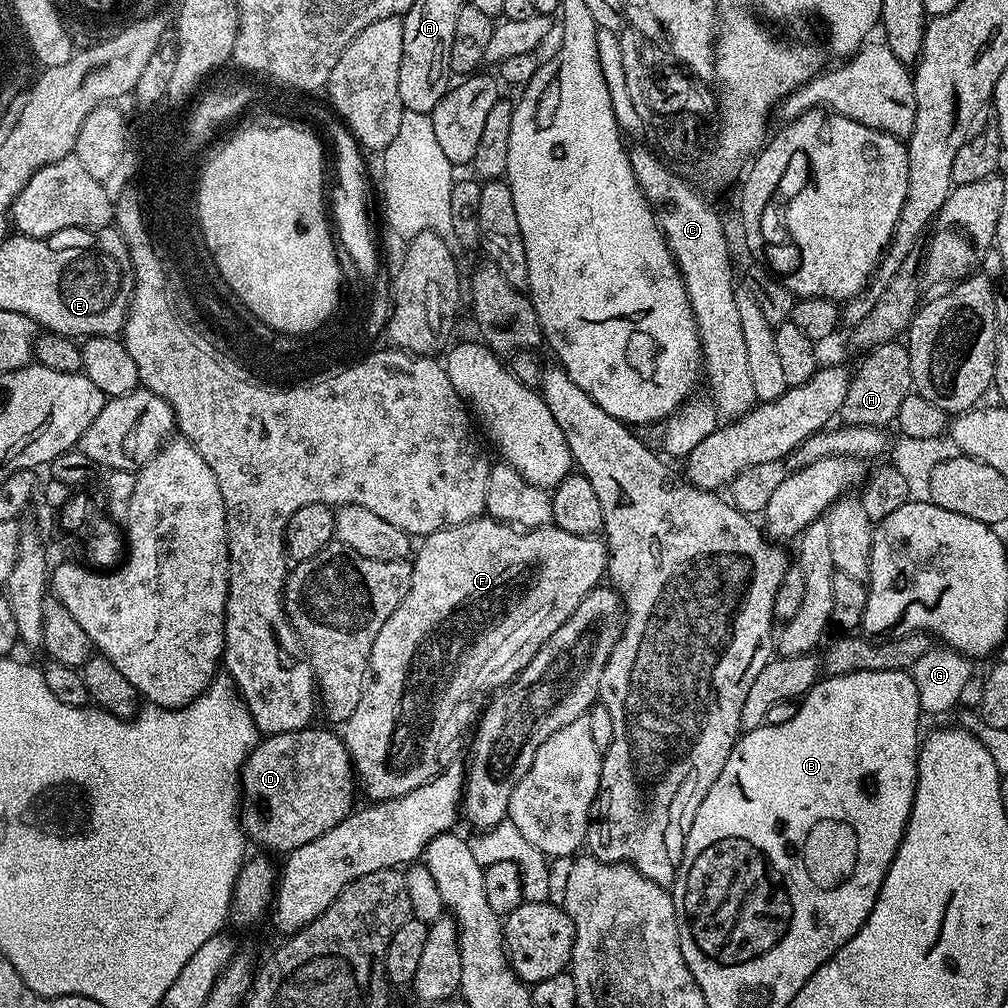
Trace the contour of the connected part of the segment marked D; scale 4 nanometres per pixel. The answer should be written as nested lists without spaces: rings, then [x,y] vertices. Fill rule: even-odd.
[[[309,726],[297,732],[283,732],[277,736],[265,735],[241,768],[242,813],[241,828],[247,839],[264,846],[269,853],[287,854],[314,842],[326,830],[334,830],[338,822],[352,815],[358,796],[358,777],[343,739],[324,728]]]

